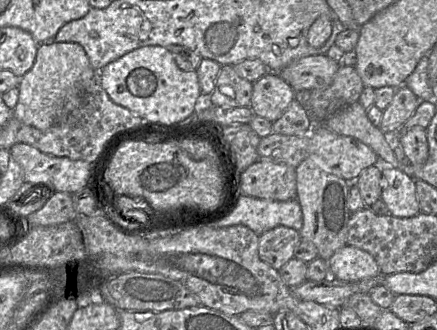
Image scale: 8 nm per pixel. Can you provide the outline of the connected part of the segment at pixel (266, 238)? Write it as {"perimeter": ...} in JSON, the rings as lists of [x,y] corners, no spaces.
{"perimeter":[[[277,226],[259,237],[259,257],[274,269],[279,270],[294,258],[301,241],[300,233],[286,226]]]}

